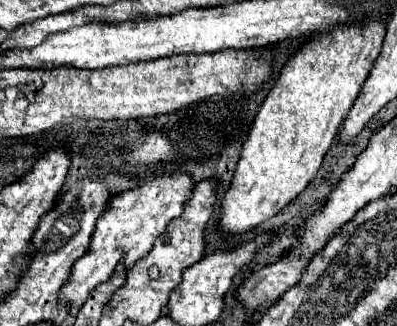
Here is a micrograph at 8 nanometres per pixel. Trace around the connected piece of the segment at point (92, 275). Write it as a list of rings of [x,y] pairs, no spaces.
[[[173,171],[173,173],[161,173],[153,181],[123,191],[115,195],[109,201],[107,211],[99,217],[95,225],[95,233],[91,239],[91,251],[81,257],[71,271],[71,279],[67,285],[61,289],[61,301],[69,303],[71,307],[81,307],[85,299],[89,297],[91,289],[95,289],[99,283],[107,281],[115,265],[119,261],[125,261],[125,267],[133,267],[135,261],[145,257],[149,249],[153,247],[153,241],[165,231],[167,223],[175,217],[179,217],[185,209],[185,203],[189,201],[189,195],[193,193],[193,179],[185,171]]]

